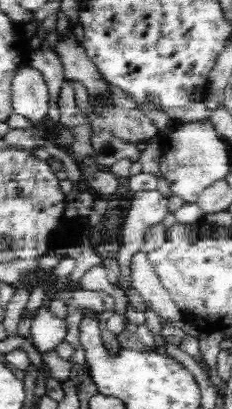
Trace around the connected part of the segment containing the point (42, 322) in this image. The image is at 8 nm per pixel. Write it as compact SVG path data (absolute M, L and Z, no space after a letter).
M45 303L40 305L32 318L30 340L40 354L54 350L65 341L68 334L68 319L54 316Z

